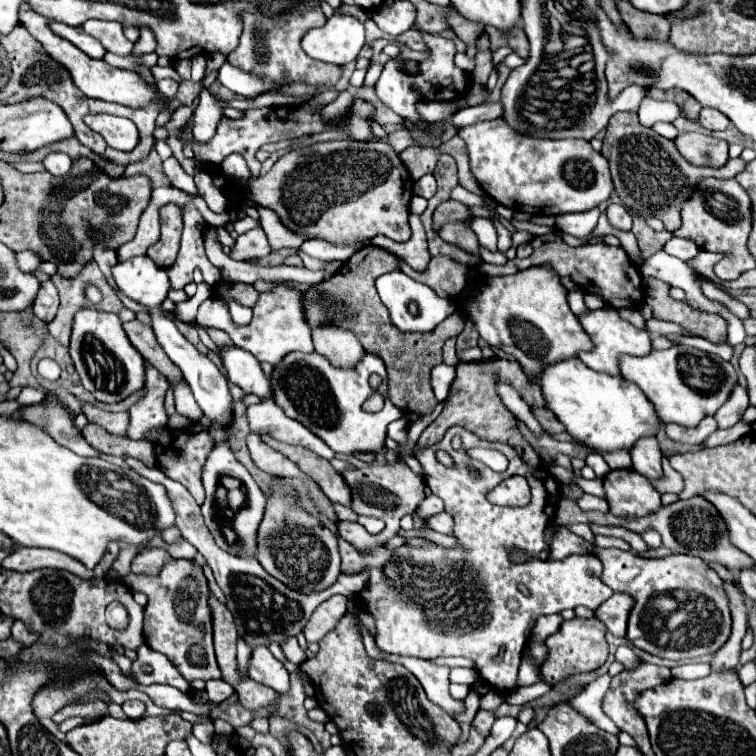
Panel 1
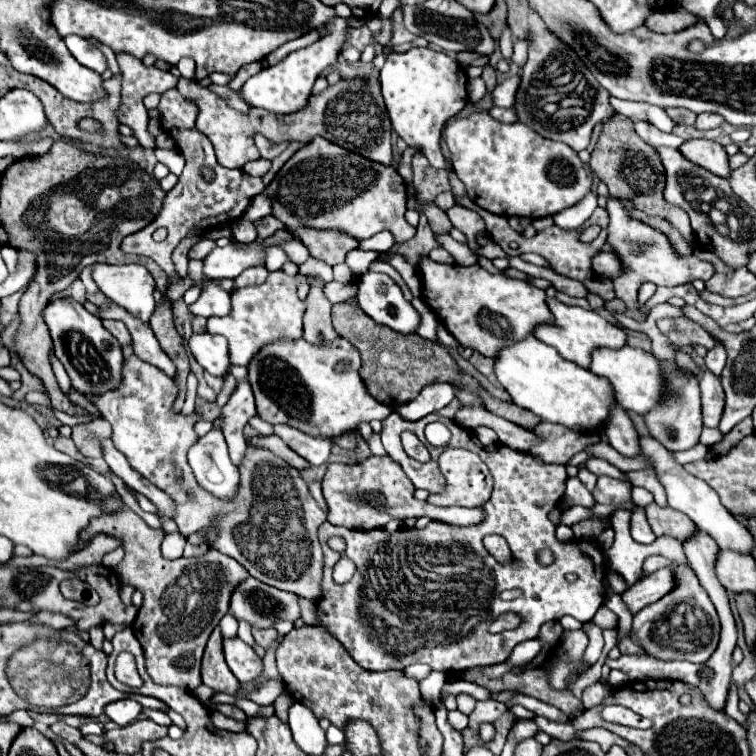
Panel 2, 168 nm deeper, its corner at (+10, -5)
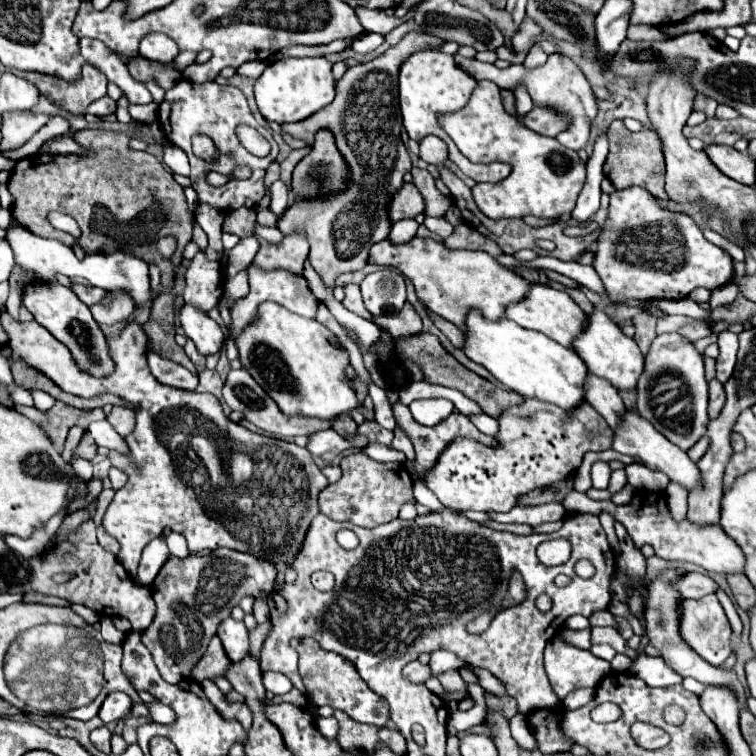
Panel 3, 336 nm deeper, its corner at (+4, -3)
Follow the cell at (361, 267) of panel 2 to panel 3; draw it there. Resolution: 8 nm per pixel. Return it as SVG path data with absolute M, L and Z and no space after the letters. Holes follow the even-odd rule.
M415 236L407 244L391 244L389 240L377 242L369 250L369 262L379 266L393 266L405 274L415 290L417 298L435 314L453 322L461 332L465 326L467 310L479 310L487 320L503 320L507 306L517 302L531 290L531 282L513 270L501 266L495 258L483 252L471 250L449 250L443 242L435 242L431 238Z

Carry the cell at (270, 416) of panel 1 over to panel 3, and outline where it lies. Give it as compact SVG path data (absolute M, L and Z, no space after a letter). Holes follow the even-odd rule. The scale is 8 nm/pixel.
M321 430L321 432L315 432L315 434L307 436L307 450L313 456L323 458L327 464L331 464L345 448L351 448L351 446L365 448L367 438L365 436L353 436L351 440L349 438L345 440L335 430Z

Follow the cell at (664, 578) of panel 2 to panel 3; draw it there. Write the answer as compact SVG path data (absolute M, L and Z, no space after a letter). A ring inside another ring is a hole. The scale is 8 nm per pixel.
M687 572L681 574L675 582L671 582L673 586L677 586L675 590L679 592L681 598L703 598L707 594L713 594L717 590L717 584L705 576L705 574L697 574L697 572Z

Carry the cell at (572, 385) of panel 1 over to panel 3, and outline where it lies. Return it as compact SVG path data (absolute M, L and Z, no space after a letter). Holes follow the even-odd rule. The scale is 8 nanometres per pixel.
M469 312L463 352L523 398L539 398L541 402L551 402L561 410L575 410L575 406L585 402L583 390L589 374L585 362L575 354L575 350L559 346L541 332L521 328L511 320L491 322L479 312Z

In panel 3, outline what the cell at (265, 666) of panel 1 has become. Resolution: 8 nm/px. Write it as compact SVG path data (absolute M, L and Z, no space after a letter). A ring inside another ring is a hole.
M229 616L227 620L221 622L217 634L219 634L223 648L225 648L227 656L231 658L231 662L239 662L249 654L249 632L243 622L235 622Z

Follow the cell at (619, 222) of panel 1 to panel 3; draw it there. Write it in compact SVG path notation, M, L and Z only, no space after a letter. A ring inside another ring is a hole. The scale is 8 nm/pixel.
M639 186L615 190L611 194L609 218L607 218L607 222L601 230L599 242L597 242L593 268L597 270L611 302L615 302L615 304L623 302L625 298L679 300L679 298L685 298L693 288L699 288L699 286L703 286L707 290L723 286L731 280L731 274L733 274L731 256L723 248L707 242L703 232L697 228L697 224L687 214L675 214L675 212L659 208L655 196Z

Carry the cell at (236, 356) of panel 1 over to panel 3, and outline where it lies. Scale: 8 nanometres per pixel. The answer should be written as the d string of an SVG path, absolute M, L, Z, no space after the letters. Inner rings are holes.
M185 304L181 308L179 314L181 326L187 334L187 338L191 338L199 350L199 354L209 356L209 354L217 354L223 344L225 344L225 334L219 328L217 322L213 322L205 312L197 310L191 304Z

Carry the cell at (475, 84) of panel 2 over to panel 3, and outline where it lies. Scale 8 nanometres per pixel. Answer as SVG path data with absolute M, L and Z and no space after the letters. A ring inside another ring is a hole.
M479 80L467 106L463 106L463 110L457 110L451 114L439 114L439 124L451 136L451 140L461 150L461 154L467 156L471 162L487 164L489 160L495 160L495 162L505 162L511 166L511 174L505 180L495 182L495 184L479 182L473 186L473 198L485 216L495 218L495 220L497 218L523 218L527 214L533 214L539 218L559 218L563 214L569 214L575 208L577 196L587 178L585 162L579 158L579 154L575 150L567 150L563 144L559 144L551 136L535 134L531 128L519 124L519 120L515 116L507 114L501 106L501 96L499 96L497 84L493 84L489 80Z

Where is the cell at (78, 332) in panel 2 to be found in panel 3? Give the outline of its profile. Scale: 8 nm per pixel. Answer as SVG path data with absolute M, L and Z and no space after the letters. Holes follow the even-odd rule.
M59 282L27 284L23 290L23 304L41 326L45 326L59 342L63 342L69 348L71 356L75 358L81 370L87 370L91 376L103 376L103 378L111 374L111 370L115 370L115 362L111 362L111 354L107 350L105 334L91 316L89 306L83 304L77 298L77 294L73 294L71 288L65 288Z

